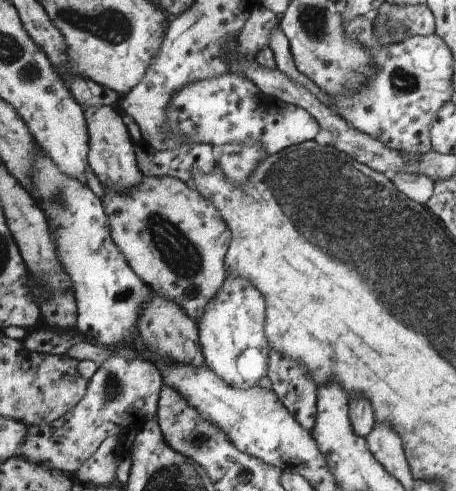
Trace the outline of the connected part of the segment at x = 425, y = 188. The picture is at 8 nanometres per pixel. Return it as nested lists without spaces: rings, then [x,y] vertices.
[[[400,172],[395,173],[390,181],[409,203],[425,206],[432,197],[434,181],[432,178],[428,178],[426,174]]]

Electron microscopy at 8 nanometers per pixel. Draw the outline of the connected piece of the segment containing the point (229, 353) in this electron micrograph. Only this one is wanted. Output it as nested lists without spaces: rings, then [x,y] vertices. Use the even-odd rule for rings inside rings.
[[[227,274],[220,292],[216,292],[197,323],[205,365],[226,384],[246,390],[258,386],[258,380],[267,376],[268,342],[267,336],[264,336],[266,298],[246,278]]]

